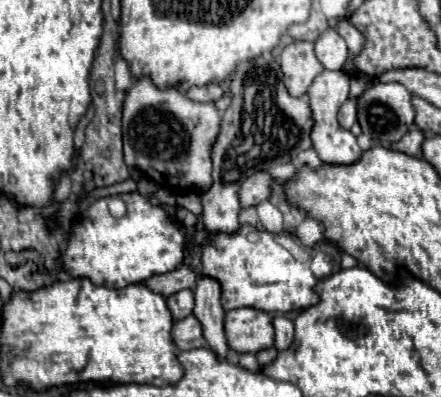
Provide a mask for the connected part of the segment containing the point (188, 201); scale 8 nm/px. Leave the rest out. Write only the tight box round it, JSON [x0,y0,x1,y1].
[176,191,202,217]

